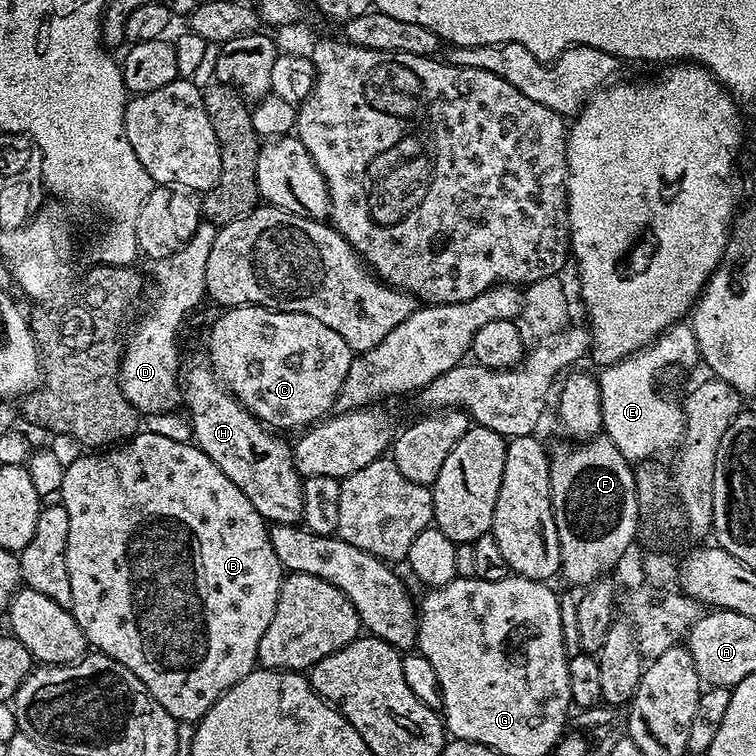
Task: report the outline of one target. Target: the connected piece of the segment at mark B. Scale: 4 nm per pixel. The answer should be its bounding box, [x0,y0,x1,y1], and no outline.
[58,431,286,722]

